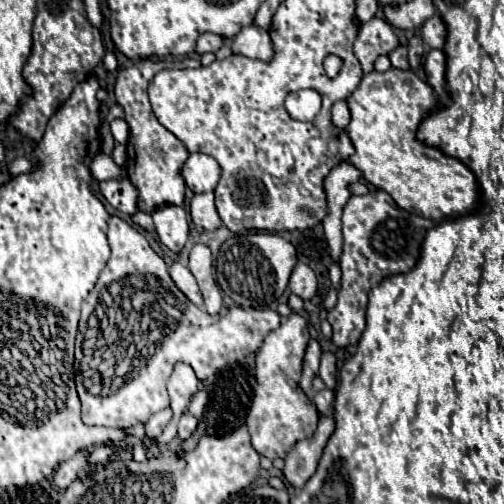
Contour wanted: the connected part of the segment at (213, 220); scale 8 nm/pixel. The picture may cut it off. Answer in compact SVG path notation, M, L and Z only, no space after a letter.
M213 193L195 195L191 199L189 213L191 213L191 219L193 219L195 227L199 227L199 229L213 231L213 229L221 227L221 219L219 219L215 203L213 203Z

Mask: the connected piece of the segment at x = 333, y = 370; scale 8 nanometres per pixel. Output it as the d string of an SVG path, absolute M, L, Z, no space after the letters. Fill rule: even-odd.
M323 353L319 377L327 385L327 389L331 389L331 391L335 389L335 385L337 385L337 367L335 367L335 355L333 353Z

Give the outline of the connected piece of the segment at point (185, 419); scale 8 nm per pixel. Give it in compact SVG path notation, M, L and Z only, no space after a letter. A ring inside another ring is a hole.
M183 415L179 419L179 437L187 439L197 429L197 419L193 415Z

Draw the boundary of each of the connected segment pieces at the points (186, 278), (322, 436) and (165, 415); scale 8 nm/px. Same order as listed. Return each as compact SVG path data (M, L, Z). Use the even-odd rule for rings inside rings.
M173 263L169 267L169 273L171 273L175 285L187 295L187 299L193 301L197 307L203 307L203 297L201 297L199 285L197 285L195 277L191 275L191 271L185 265L181 265L181 263Z
M325 415L319 419L317 431L313 433L313 437L299 441L285 457L285 481L289 485L293 485L295 489L301 489L307 479L315 473L317 469L317 461L327 445L327 439L331 437L335 429L335 419L333 415Z
M167 407L167 409L163 409L163 411L155 413L155 415L145 423L147 433L161 433L161 431L163 431L163 427L171 421L171 417L173 417L171 407Z

